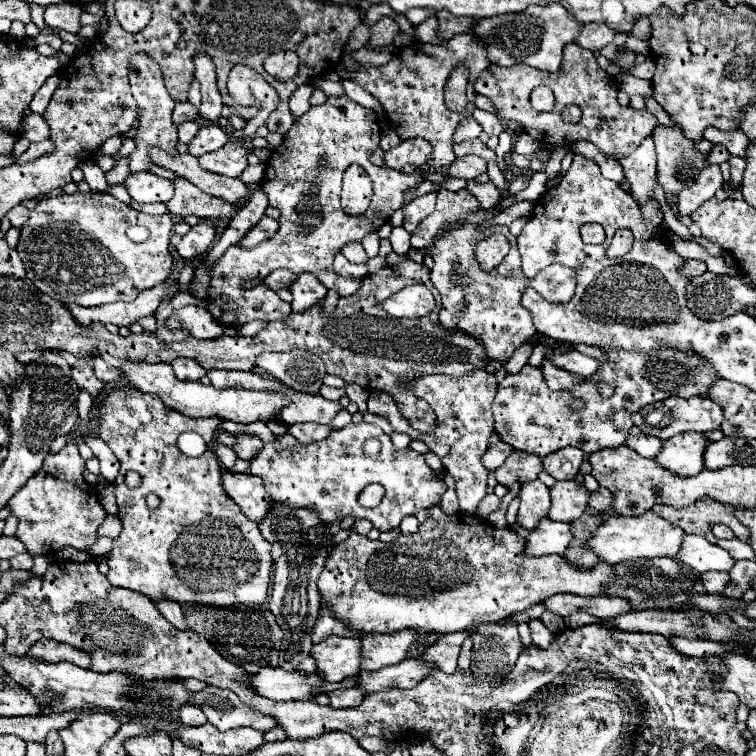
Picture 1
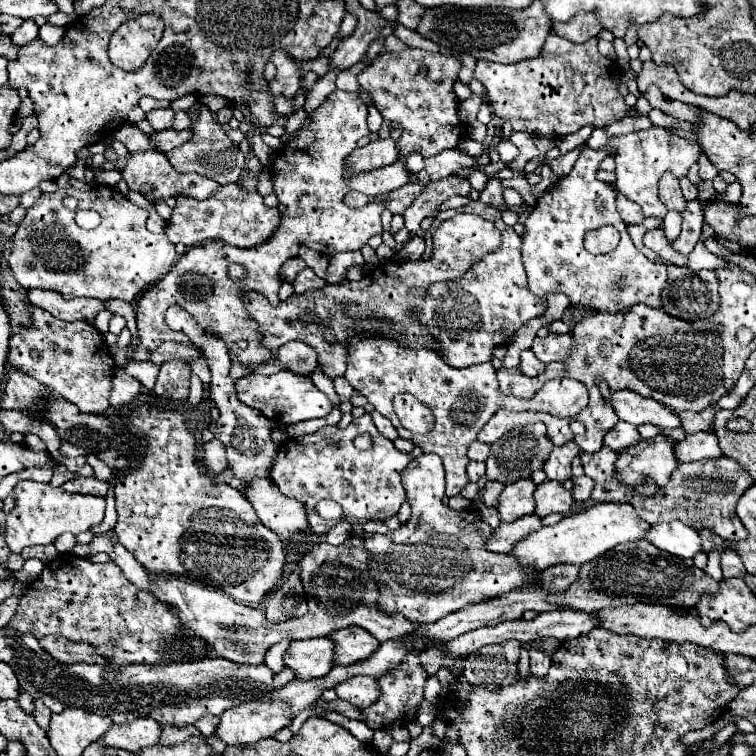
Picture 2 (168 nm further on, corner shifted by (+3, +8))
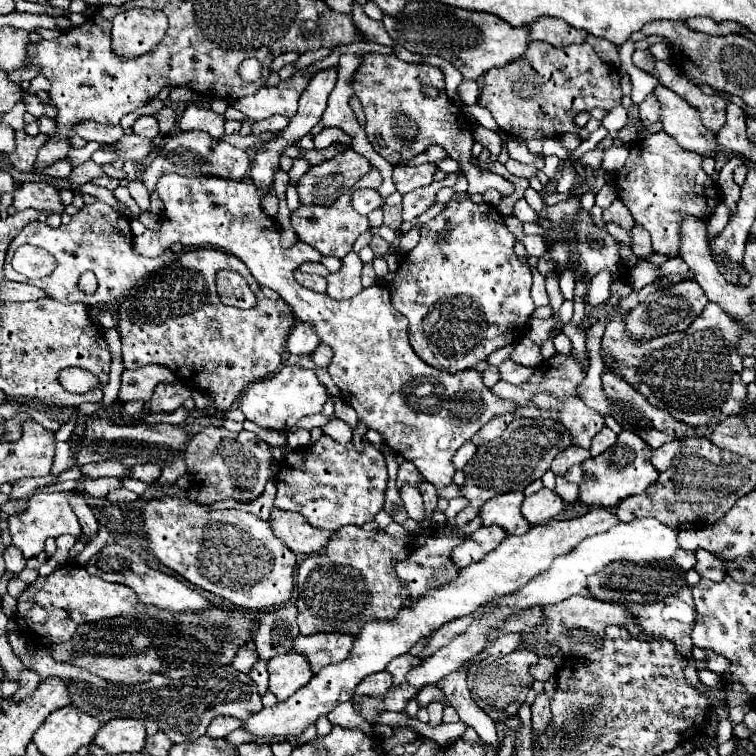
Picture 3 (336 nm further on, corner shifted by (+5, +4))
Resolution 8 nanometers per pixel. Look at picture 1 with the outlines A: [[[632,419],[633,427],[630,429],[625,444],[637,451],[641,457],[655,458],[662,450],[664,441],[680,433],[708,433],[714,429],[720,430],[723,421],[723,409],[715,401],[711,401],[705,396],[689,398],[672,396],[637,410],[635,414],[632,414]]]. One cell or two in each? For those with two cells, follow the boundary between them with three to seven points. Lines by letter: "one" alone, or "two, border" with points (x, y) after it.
A: two, border (633, 426), (639, 427), (644, 432), (657, 436), (663, 441)

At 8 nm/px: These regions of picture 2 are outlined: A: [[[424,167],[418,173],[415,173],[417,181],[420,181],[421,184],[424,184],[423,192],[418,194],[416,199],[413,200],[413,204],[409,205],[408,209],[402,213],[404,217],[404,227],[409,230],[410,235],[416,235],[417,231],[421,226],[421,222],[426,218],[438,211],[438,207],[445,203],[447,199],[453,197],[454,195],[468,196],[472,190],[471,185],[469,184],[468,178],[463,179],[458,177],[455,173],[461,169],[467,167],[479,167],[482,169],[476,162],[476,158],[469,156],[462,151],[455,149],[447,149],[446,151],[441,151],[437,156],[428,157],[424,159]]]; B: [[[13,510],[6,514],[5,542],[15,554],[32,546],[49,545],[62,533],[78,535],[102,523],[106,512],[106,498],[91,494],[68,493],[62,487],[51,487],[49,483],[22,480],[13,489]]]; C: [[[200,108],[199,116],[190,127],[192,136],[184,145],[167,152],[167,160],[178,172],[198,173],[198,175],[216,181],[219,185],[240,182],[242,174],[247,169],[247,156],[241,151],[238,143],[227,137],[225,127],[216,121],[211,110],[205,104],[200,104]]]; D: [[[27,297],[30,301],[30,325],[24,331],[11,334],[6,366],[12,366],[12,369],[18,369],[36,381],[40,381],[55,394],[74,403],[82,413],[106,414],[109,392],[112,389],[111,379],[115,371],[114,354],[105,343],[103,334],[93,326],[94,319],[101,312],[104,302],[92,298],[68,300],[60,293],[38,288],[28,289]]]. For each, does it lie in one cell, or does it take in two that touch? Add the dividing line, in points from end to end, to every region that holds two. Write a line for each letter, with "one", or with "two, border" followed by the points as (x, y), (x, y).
A: two, border (454, 174), (430, 180), (424, 184)
B: one
C: one
D: two, border (30, 306), (45, 308), (63, 320), (84, 320), (92, 324)

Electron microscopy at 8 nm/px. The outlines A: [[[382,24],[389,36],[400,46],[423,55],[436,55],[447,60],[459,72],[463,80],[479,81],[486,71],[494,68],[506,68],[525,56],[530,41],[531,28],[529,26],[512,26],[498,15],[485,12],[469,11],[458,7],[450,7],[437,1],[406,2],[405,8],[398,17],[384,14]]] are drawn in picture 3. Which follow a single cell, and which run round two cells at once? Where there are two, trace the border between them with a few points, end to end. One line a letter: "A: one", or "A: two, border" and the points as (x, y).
A: one

